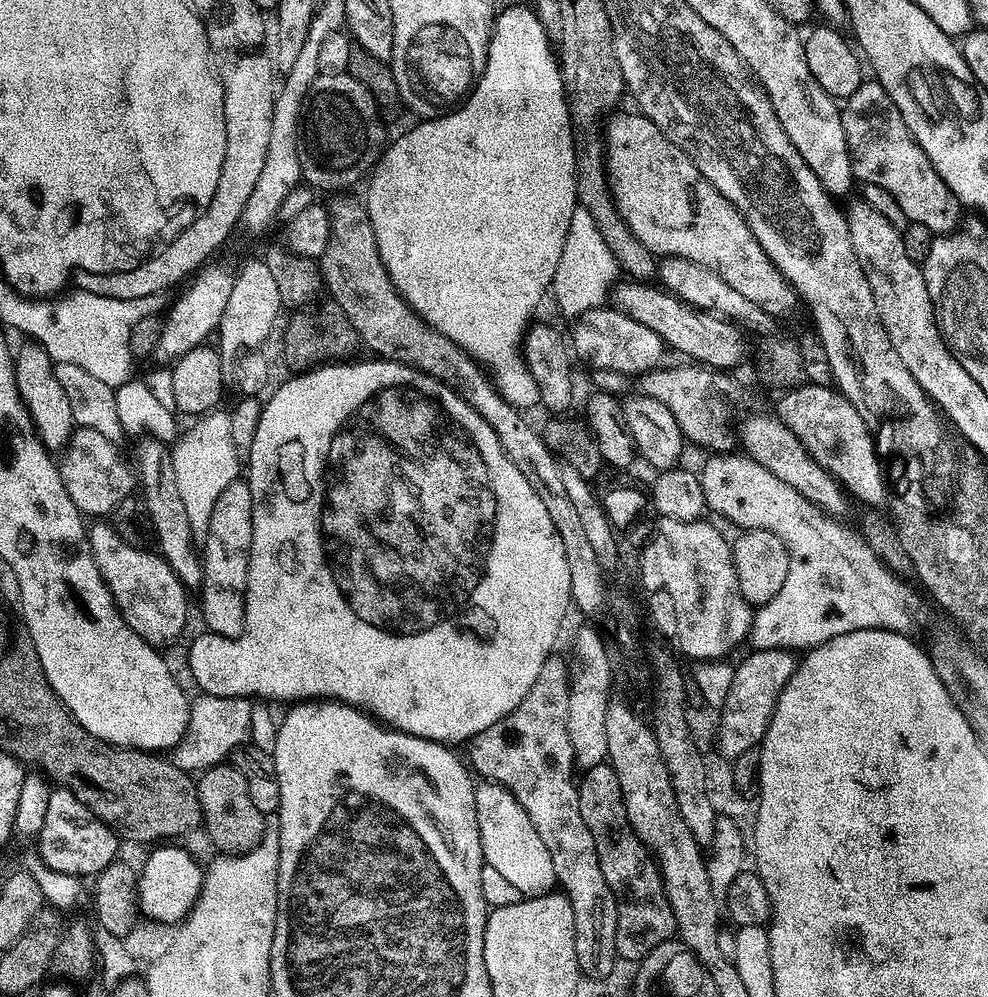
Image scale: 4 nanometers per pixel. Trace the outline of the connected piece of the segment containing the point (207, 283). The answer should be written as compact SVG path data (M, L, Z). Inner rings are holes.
M220 268L217 272L205 271L199 277L200 281L180 297L176 305L167 309L162 320L162 338L158 342L155 355L161 356L161 361L175 362L190 350L201 347L208 335L215 333L222 322L222 314L226 310L226 302L230 299L230 290L234 290L234 276L230 271Z

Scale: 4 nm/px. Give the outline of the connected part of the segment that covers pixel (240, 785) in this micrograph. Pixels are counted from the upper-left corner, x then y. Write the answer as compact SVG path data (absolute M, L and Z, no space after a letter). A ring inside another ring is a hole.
M221 762L201 771L196 780L196 793L200 799L203 831L208 831L217 853L243 856L258 846L264 836L266 816L254 806L250 786L246 786L246 778L242 778L242 770L238 770L235 764Z

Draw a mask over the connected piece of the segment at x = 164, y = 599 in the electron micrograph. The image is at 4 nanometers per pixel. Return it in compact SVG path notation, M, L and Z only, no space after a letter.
M96 522L88 528L88 544L92 548L92 557L114 598L116 608L122 614L124 621L142 638L150 647L157 650L165 650L184 632L184 627L188 624L188 596L189 593L184 587L184 583L174 574L174 570L168 565L159 551L148 552L147 547L139 548L130 546L130 542L122 542L122 538L117 534L111 523Z

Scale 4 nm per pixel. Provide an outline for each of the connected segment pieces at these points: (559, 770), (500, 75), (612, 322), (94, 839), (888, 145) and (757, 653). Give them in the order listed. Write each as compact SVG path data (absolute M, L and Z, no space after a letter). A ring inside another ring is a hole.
M553 654L542 662L542 670L526 698L522 698L506 718L472 737L467 745L467 759L470 764L472 759L471 767L484 775L481 777L509 788L522 810L528 812L534 830L538 830L538 838L542 838L546 850L550 850L556 883L566 893L574 910L578 966L587 979L589 976L600 980L610 975L612 967L618 964L616 899L606 878L602 878L594 838L586 822L582 822L580 789L574 776L572 780L574 765L566 730L570 664L568 668L563 658L563 655Z
M508 8L495 17L492 38L488 41L488 61L484 73L469 91L466 99L455 110L439 116L421 119L420 124L404 132L396 141L389 143L380 153L370 172L368 217L374 226L374 238L378 242L378 254L388 271L388 277L399 290L400 297L417 312L438 334L450 338L463 352L468 353L481 368L485 369L500 396L510 402L510 406L521 410L540 404L538 382L530 374L524 360L523 342L530 327L532 315L540 304L540 299L551 289L554 270L558 270L558 258L562 258L562 246L566 246L566 234L570 230L570 218L578 206L576 199L576 163L574 162L574 142L568 113L568 99L564 97L564 83L560 77L560 65L554 55L554 48L548 45L548 36L540 25L540 20L528 8Z
M611 306L591 308L588 312L583 312L580 316L575 317L573 324L576 325L572 328L572 340L570 336L571 351L575 355L577 352L586 363L593 364L593 369L601 372L618 372L625 378L631 378L632 375L635 377L637 374L643 374L657 367L661 363L660 358L664 352L666 353L664 339L658 333L642 326L642 322L634 322L634 318L622 314Z
M63 786L53 787L50 806L46 810L42 830L38 834L38 841L40 840L38 854L52 870L81 878L87 878L87 876L92 878L107 864L117 859L119 852L116 851L119 850L121 841L105 820L99 818L80 820L80 811L82 811L82 805L75 792Z
M874 78L864 83L843 101L842 130L846 134L848 154L852 157L852 175L864 184L882 186L888 191L906 218L913 224L926 226L934 234L952 232L962 219L962 205L956 195L942 182L938 170L926 158L922 146L910 134L898 106L886 94L886 90Z
M758 648L734 667L734 680L719 709L720 729L716 732L716 748L728 762L736 760L746 750L756 748L764 739L769 718L788 679L798 663L797 657L787 648Z

